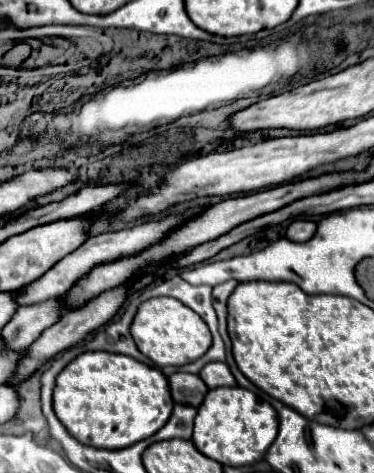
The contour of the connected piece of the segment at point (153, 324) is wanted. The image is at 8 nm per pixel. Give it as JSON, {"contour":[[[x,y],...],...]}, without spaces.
{"contour":[[[155,297],[141,303],[131,325],[131,335],[135,337],[139,351],[157,367],[187,365],[205,355],[211,347],[211,333],[207,329],[207,323],[193,309],[171,297]]]}

